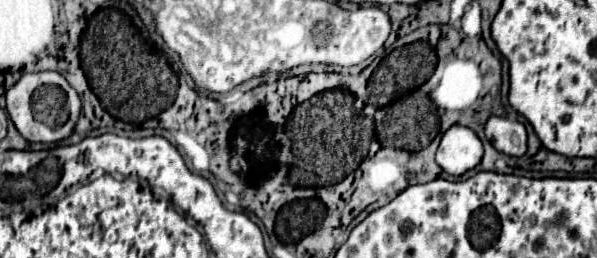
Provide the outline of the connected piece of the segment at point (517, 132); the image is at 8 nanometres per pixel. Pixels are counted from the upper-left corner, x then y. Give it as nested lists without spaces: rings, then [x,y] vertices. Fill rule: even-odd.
[[[491,116],[485,124],[485,136],[503,154],[523,156],[527,150],[525,126],[519,120],[509,120],[505,116]]]

